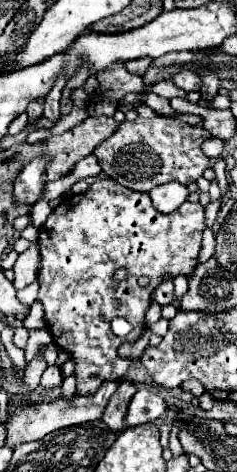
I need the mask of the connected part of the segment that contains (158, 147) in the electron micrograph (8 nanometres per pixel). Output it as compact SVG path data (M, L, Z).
M157 115L153 119L137 117L135 121L119 123L117 131L99 143L93 155L99 159L103 173L121 183L123 187L149 193L153 187L179 181L181 185L189 185L197 181L205 169L211 167L211 159L203 153L201 145L211 139L211 133L199 125L181 123L177 115Z

